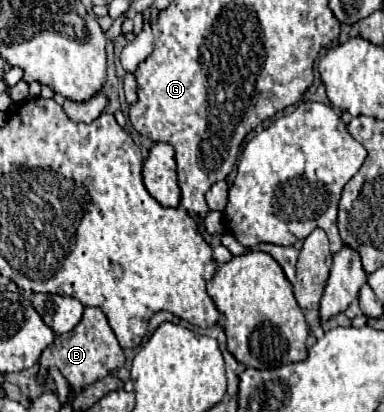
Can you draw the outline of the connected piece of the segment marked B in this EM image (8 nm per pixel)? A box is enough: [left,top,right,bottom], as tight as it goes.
[38,307,124,395]

